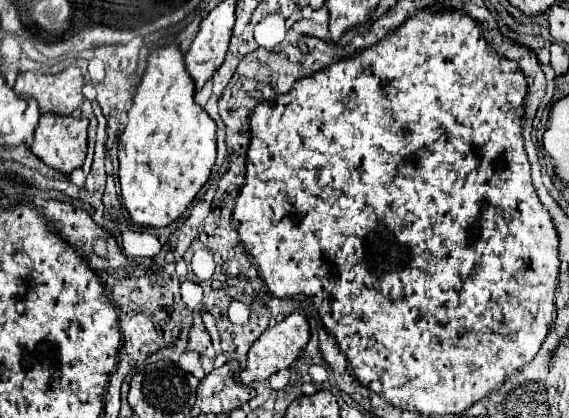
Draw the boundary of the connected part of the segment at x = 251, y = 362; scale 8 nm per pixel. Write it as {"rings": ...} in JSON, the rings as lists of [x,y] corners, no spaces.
{"rings":[[[296,310],[296,312],[288,314],[276,326],[266,328],[260,334],[260,338],[252,344],[252,348],[248,350],[246,368],[240,372],[240,380],[244,384],[250,384],[250,382],[256,382],[256,380],[266,380],[270,374],[282,370],[282,368],[290,368],[292,362],[302,352],[302,348],[308,344],[308,338],[310,338],[310,326],[308,326],[308,320],[306,320],[304,312],[302,310]]]}

